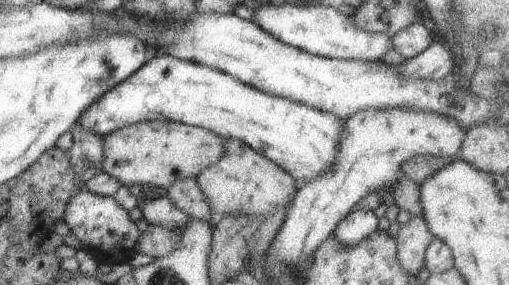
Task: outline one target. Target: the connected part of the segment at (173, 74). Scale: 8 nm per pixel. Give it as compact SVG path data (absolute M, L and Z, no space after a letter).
M153 55L141 65L141 68L137 69L137 72L93 101L93 104L90 104L81 116L78 116L75 125L88 129L103 138L124 126L143 121L175 121L207 129L224 139L238 140L239 143L246 144L255 152L261 153L265 158L285 169L299 186L309 184L322 173L329 172L336 161L344 127L344 120L332 112L325 112L320 108L313 108L308 104L298 103L285 97L273 96L242 83L223 71L167 55L160 57Z

